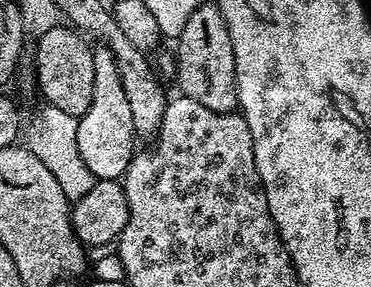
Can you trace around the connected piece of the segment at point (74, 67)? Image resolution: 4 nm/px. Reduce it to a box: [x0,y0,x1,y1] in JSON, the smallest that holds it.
[35,24,95,118]

